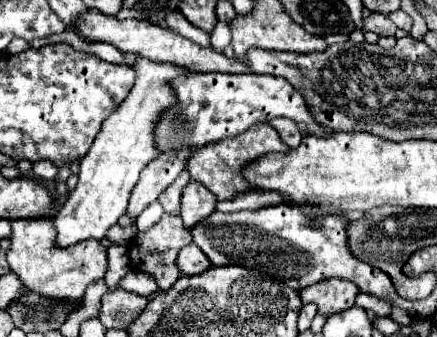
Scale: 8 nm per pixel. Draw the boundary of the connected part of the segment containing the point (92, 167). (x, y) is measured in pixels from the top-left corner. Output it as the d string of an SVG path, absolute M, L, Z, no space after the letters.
M136 58L134 70L134 88L130 90L122 106L102 124L102 130L98 132L92 148L80 162L76 188L70 192L70 196L54 216L54 226L58 230L58 248L66 248L90 238L102 240L126 212L130 192L138 182L142 168L160 154L154 148L154 126L158 122L158 114L164 108L174 106L176 102L168 82L180 74L186 74L186 70L178 70L178 66L170 64L156 64L148 58Z

